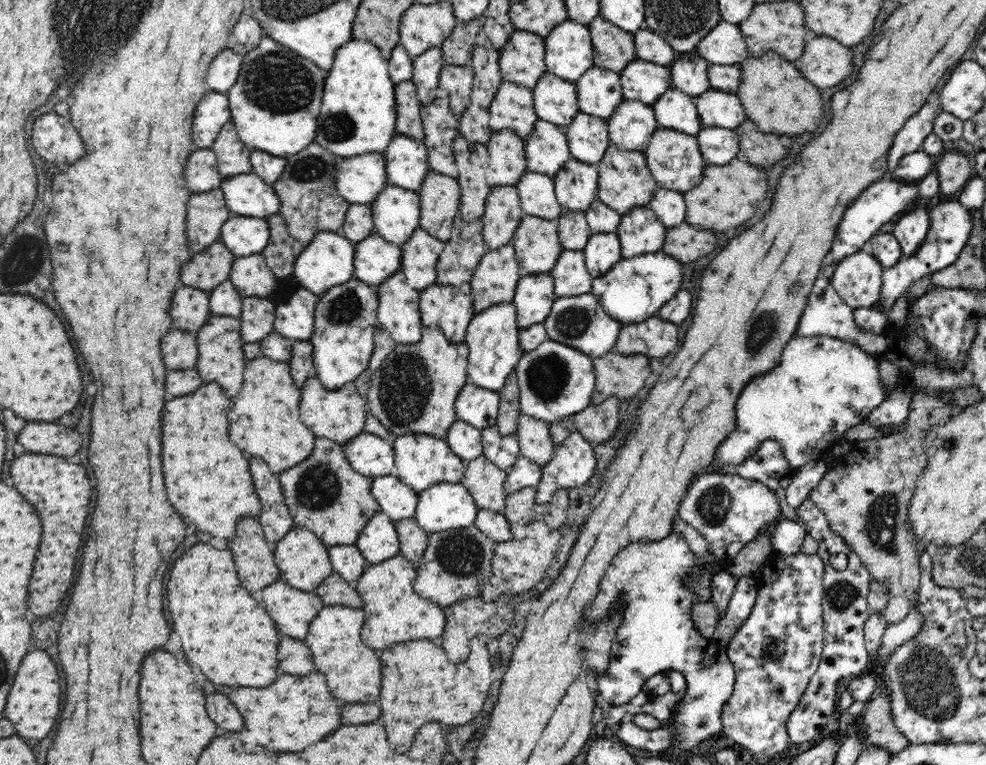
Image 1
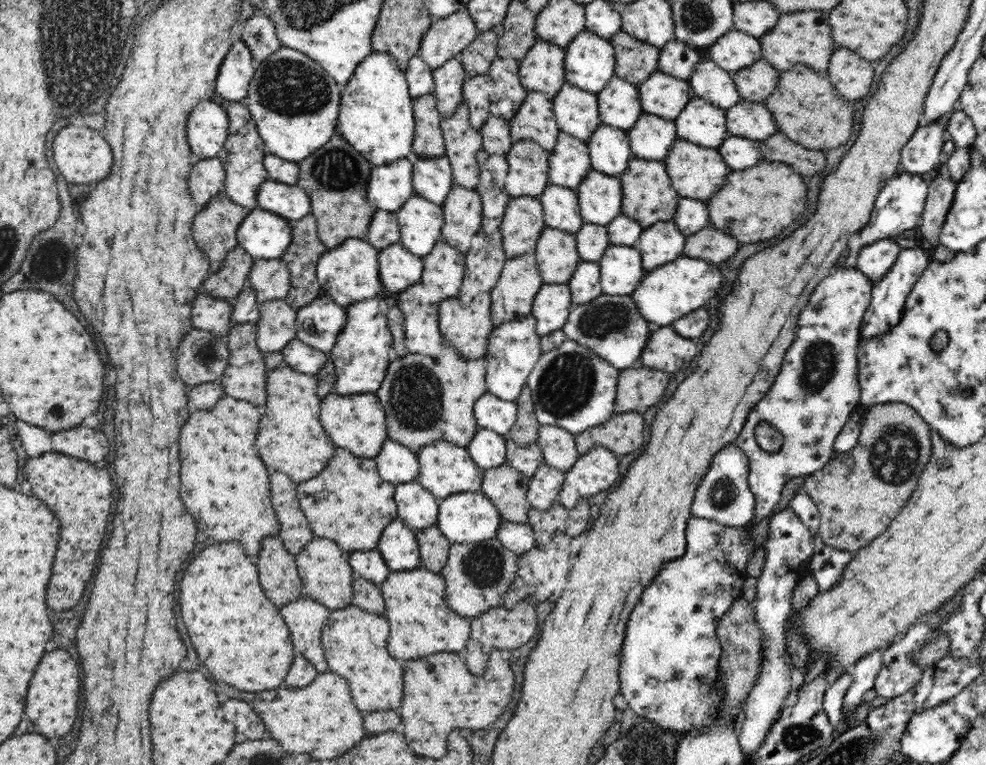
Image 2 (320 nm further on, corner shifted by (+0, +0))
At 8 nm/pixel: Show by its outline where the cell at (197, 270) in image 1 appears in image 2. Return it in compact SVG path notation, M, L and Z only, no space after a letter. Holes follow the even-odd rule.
M240 245L227 254L224 264L216 275L210 276L201 286L201 291L217 299L233 301L244 288L248 287L247 278L255 259Z

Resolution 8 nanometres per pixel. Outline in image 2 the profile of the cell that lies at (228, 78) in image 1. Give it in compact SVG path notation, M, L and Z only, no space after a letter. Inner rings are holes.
M244 41L233 44L221 62L214 90L221 98L239 101L248 96L256 61Z

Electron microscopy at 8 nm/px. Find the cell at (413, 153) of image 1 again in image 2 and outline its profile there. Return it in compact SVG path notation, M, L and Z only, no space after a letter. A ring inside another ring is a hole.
M414 156L412 161L415 194L441 207L454 185L449 158L444 156L420 159Z

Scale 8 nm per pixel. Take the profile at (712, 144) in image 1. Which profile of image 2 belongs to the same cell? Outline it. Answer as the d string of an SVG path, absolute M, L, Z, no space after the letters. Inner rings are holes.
M729 135L717 151L732 171L752 168L762 160L760 143L741 136Z

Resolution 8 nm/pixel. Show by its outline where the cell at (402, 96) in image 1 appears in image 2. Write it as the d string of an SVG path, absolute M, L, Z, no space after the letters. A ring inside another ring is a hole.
M424 96L413 99L415 131L412 145L412 157L429 159L444 157L445 140L441 129L444 120L437 109L436 97Z

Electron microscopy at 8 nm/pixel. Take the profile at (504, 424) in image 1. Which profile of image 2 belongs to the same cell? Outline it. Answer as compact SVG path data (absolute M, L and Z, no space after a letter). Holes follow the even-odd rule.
M526 385L517 402L518 416L514 428L507 432L507 437L520 447L538 445L540 423L538 422L531 390Z

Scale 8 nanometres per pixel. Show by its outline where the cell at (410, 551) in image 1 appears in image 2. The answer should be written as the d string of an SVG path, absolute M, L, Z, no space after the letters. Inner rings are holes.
M428 527L415 531L418 541L423 568L434 573L444 570L452 543L442 534L437 527Z

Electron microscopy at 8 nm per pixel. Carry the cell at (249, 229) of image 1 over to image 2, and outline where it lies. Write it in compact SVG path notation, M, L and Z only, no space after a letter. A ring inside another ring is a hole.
M251 210L238 228L237 241L255 260L281 259L292 242L292 224L269 210Z

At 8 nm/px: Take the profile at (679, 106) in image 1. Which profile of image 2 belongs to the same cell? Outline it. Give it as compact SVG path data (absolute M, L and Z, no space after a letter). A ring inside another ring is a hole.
M693 98L675 120L679 139L704 148L717 149L729 137L725 110Z

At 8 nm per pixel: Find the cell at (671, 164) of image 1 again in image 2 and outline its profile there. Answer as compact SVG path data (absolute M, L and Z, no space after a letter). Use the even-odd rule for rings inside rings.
M679 139L670 147L664 163L672 186L681 198L705 202L724 186L726 177L732 172L717 149L704 148L684 139Z

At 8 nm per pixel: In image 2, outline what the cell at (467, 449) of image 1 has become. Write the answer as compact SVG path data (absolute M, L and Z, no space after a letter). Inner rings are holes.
M479 428L467 449L476 465L484 470L490 470L507 464L507 444L507 436L502 436L489 429Z

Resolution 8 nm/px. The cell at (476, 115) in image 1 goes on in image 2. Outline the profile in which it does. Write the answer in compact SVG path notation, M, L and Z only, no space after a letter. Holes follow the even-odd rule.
M492 115L480 129L484 152L506 157L513 147L509 126L506 126L506 118L500 115Z

